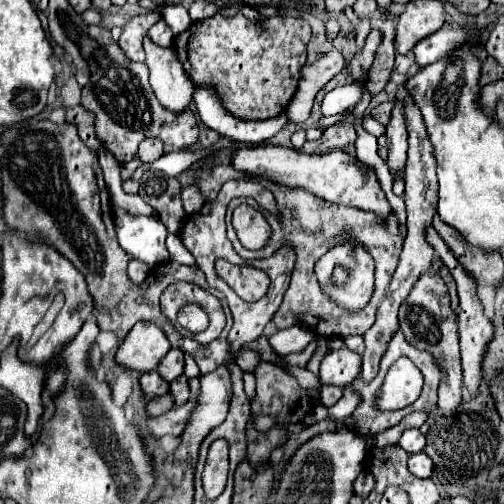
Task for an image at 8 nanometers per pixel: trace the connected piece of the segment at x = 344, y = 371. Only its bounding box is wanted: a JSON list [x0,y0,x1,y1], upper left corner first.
[321,347,361,385]

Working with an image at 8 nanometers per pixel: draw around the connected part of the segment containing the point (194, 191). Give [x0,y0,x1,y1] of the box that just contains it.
[181,185,205,215]

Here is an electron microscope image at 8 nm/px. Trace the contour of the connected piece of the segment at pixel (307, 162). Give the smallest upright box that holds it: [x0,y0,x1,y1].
[233,145,391,221]

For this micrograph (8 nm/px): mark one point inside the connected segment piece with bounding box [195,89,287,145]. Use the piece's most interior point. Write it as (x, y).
(212, 114)

